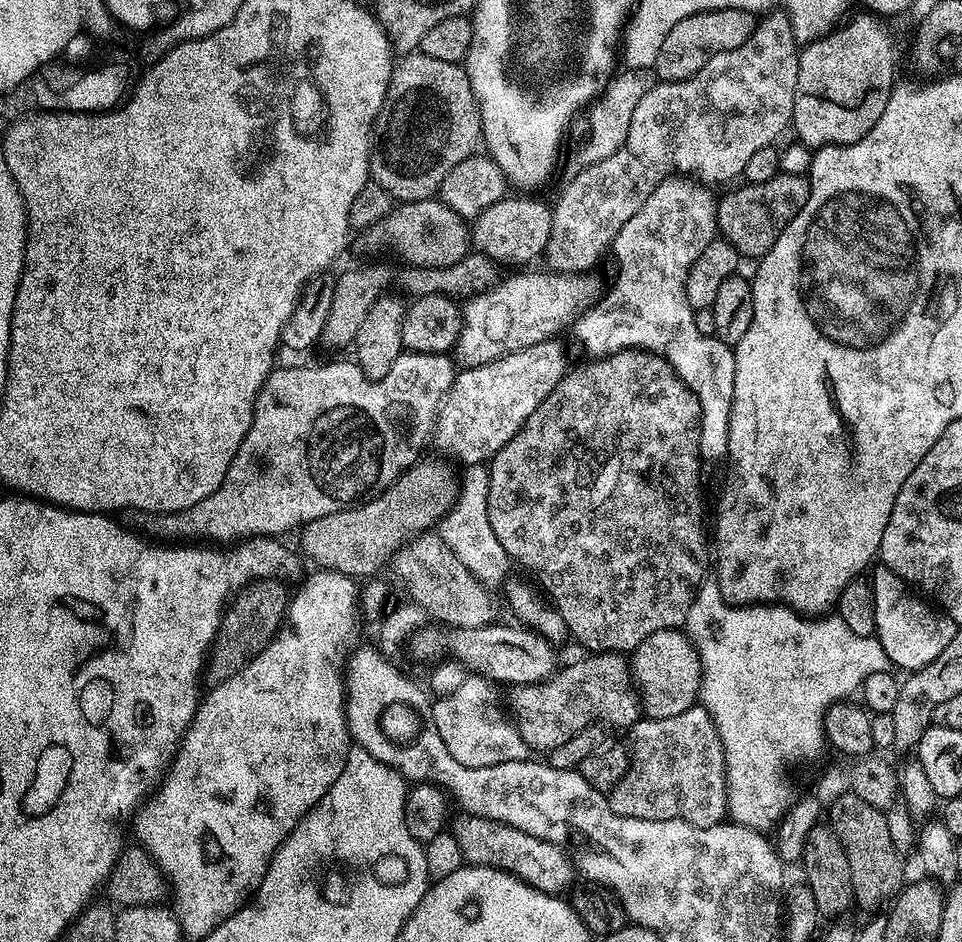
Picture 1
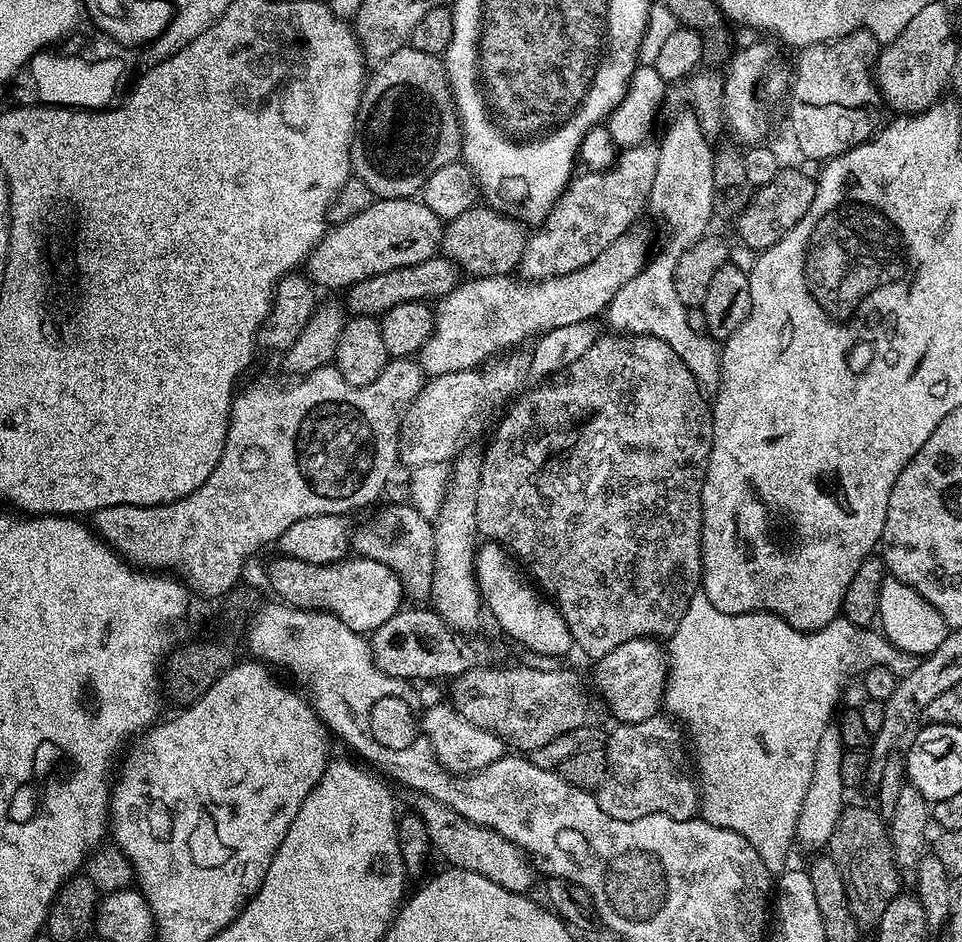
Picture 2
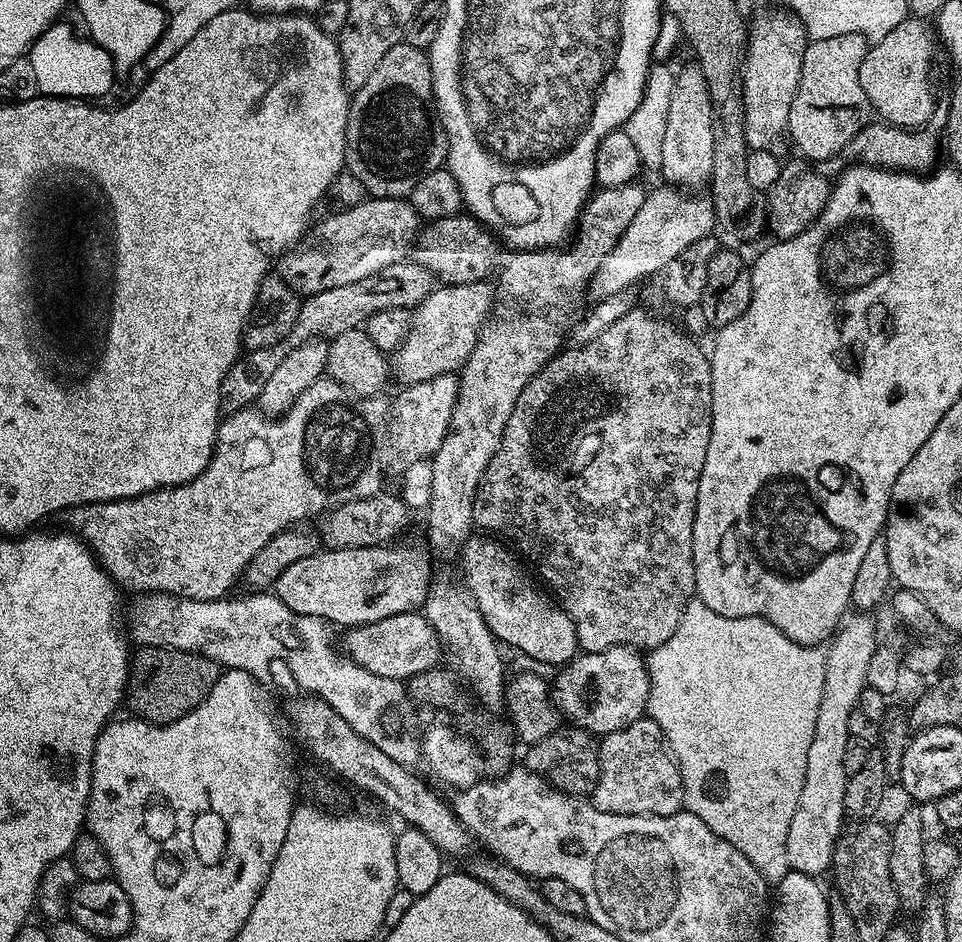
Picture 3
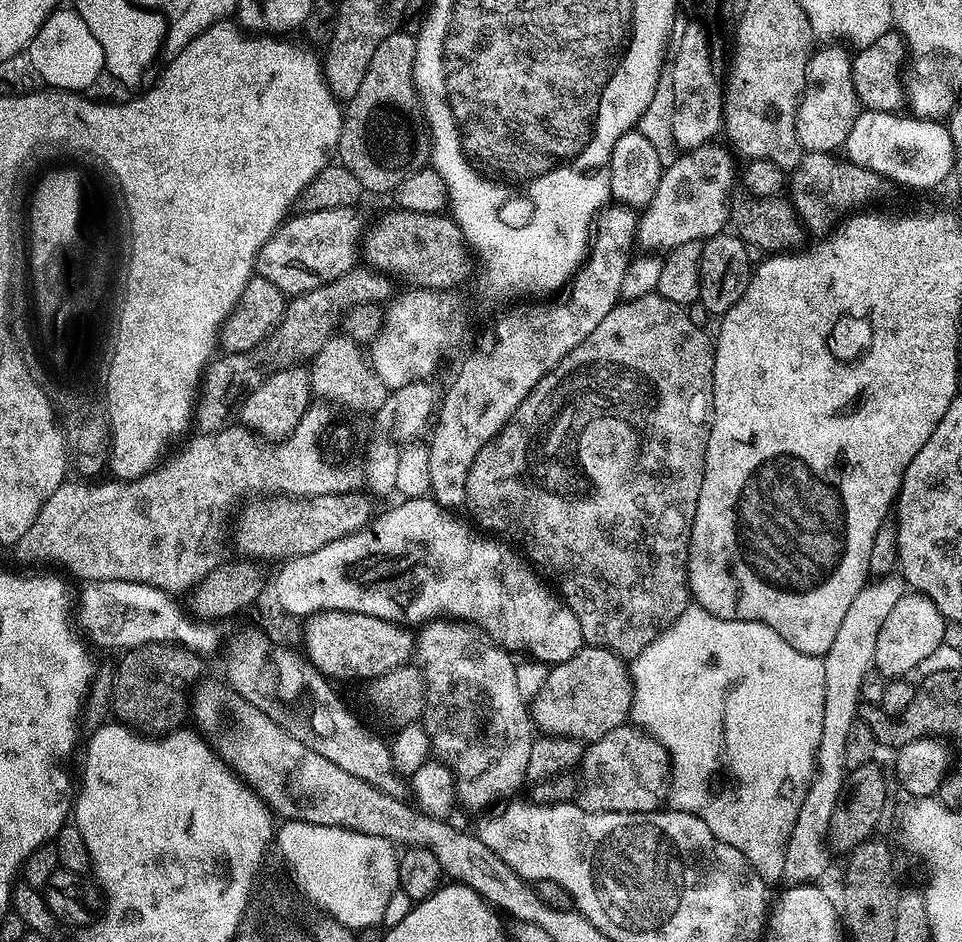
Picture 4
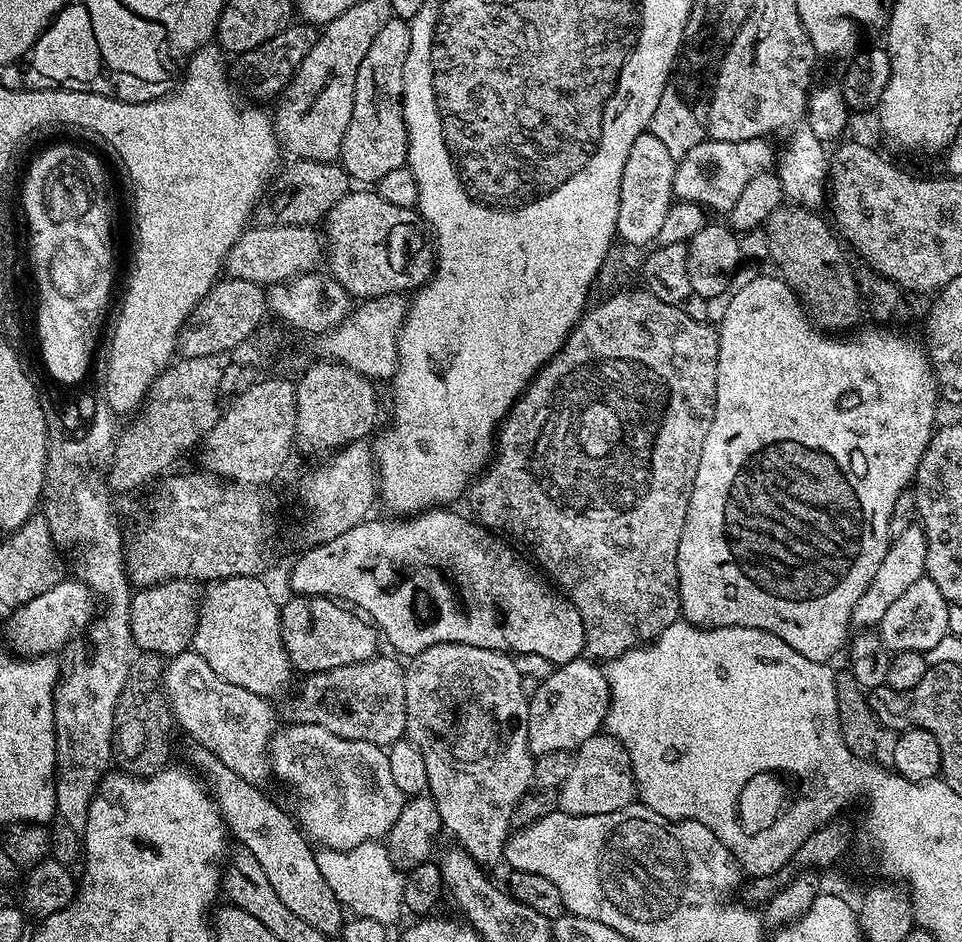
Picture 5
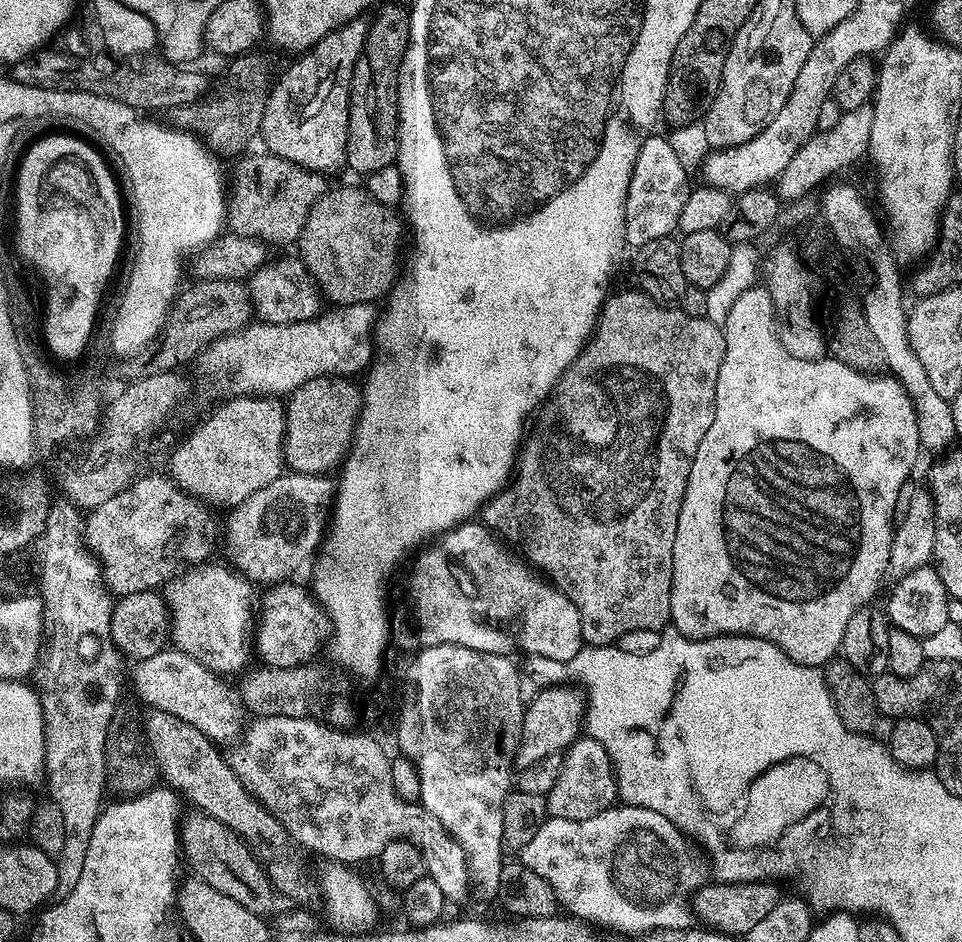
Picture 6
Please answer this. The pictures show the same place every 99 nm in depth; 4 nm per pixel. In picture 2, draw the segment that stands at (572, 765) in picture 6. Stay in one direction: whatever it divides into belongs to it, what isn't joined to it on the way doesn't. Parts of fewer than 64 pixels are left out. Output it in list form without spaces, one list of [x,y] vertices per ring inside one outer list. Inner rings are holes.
[[[657,714],[651,716],[646,722],[617,723],[615,727],[616,729],[613,732],[609,731],[606,736],[608,773],[602,786],[594,793],[601,810],[610,814],[610,818],[615,820],[637,820],[646,818],[650,814],[662,814],[675,820],[693,819],[698,812],[698,784],[694,779],[693,765],[690,760],[688,765],[688,760],[684,757],[686,736],[681,725],[667,715]]]

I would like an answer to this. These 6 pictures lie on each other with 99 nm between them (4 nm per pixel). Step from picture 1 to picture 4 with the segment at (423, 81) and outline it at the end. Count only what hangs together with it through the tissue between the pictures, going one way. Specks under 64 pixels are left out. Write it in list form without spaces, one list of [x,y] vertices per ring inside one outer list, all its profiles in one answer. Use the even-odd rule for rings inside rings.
[[[403,30],[392,32],[382,42],[382,46],[374,50],[374,58],[370,58],[370,66],[366,66],[366,78],[362,78],[358,94],[354,94],[354,98],[347,101],[343,109],[344,125],[340,131],[338,160],[346,170],[350,170],[350,174],[354,174],[354,178],[358,178],[365,193],[395,193],[404,176],[418,171],[419,168],[429,167],[432,155],[430,133],[424,122],[424,109],[420,107],[420,97],[416,95],[416,86],[412,83],[415,61],[416,36]]]

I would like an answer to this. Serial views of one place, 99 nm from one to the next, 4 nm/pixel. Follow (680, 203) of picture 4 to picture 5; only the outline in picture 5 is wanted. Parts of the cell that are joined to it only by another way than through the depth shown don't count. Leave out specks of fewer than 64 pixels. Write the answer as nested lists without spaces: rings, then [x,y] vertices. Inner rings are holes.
[[[763,136],[742,142],[722,142],[705,138],[676,165],[673,182],[675,199],[699,204],[705,210],[727,214],[734,202],[738,202],[738,194],[742,194],[746,182],[773,167],[772,159],[775,158],[776,152],[772,149],[772,142]]]

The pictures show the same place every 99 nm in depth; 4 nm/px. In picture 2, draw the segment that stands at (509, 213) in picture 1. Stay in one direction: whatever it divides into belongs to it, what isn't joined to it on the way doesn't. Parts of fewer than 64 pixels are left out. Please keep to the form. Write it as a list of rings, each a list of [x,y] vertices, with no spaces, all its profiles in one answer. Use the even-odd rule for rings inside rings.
[[[477,206],[471,208],[466,214],[458,214],[458,218],[447,221],[442,248],[469,277],[506,276],[515,273],[519,269],[522,256],[528,246],[529,237],[529,229],[521,221],[516,220],[515,217],[507,216],[504,212],[497,212],[491,206]]]

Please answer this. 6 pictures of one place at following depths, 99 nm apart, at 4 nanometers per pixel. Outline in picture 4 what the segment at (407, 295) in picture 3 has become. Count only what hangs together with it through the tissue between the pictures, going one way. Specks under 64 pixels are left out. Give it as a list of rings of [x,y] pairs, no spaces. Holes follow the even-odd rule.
[[[354,266],[334,282],[303,292],[301,296],[291,297],[285,303],[284,313],[276,323],[276,328],[258,346],[248,352],[217,355],[204,369],[194,403],[194,424],[197,424],[197,429],[200,432],[217,432],[229,427],[231,420],[228,419],[231,416],[233,419],[246,393],[266,382],[266,378],[276,372],[311,361],[337,331],[337,322],[345,310],[355,304],[383,305],[393,292],[394,284],[389,277],[366,266]]]

